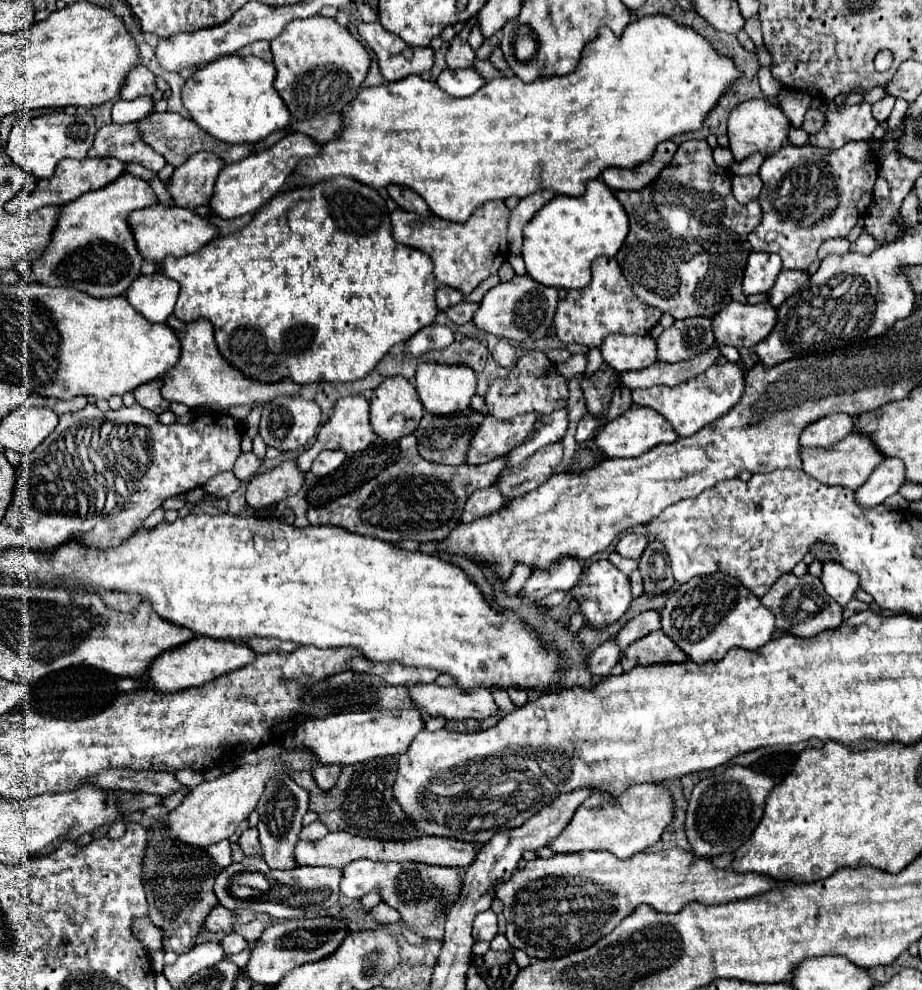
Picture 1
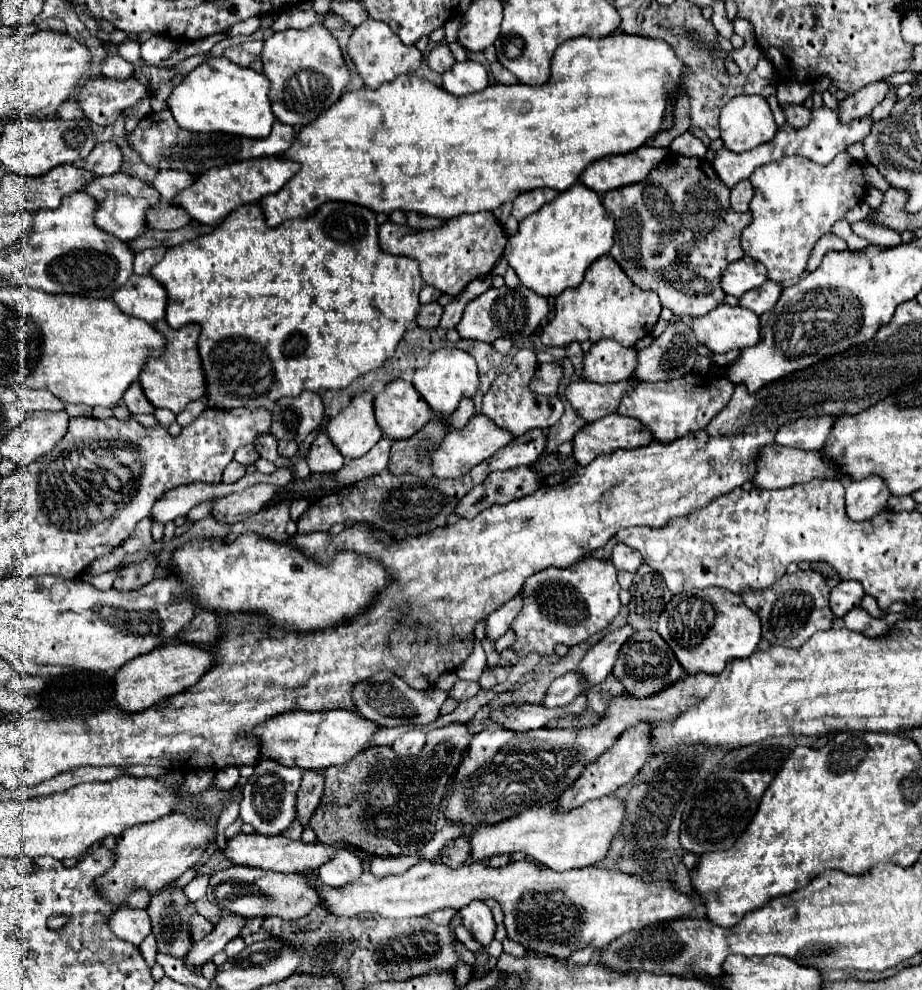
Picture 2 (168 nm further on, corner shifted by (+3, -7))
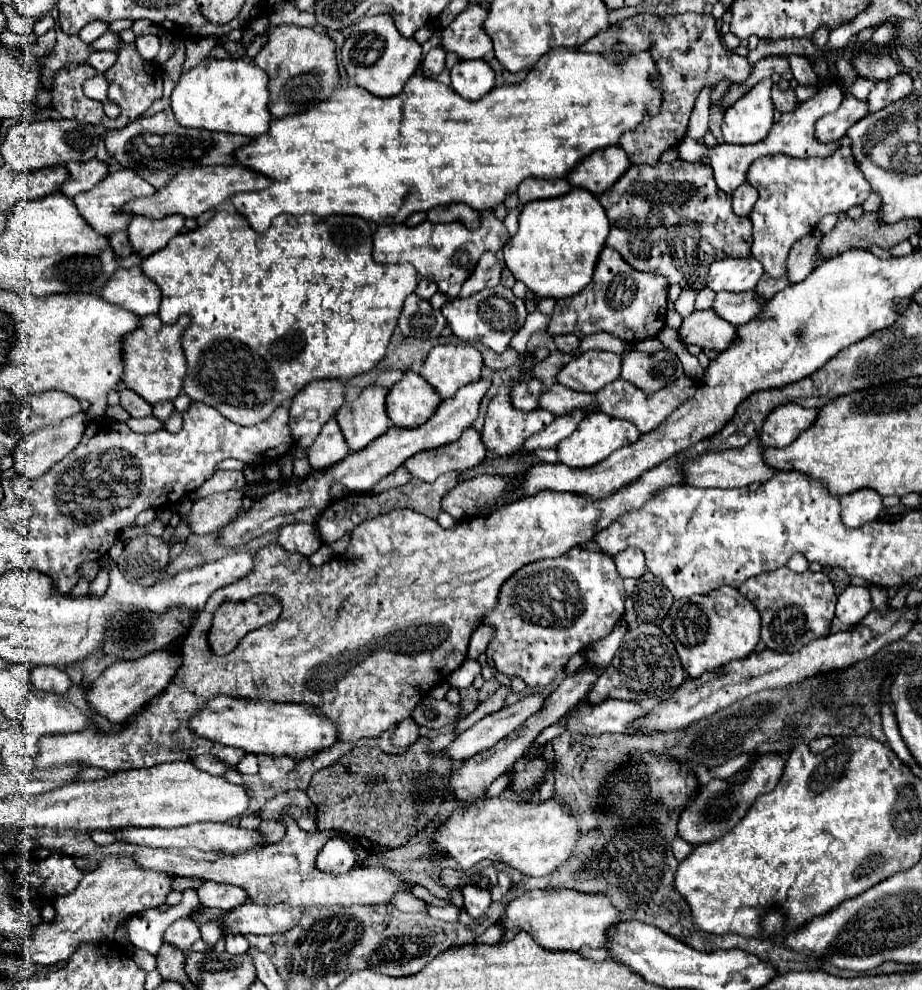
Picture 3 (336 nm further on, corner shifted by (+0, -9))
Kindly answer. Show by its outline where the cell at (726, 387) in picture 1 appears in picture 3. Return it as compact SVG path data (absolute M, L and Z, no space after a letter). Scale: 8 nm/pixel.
M681 376L677 382L673 382L671 386L665 386L663 390L657 390L653 394L643 392L641 388L637 388L635 384L619 378L617 382L611 382L609 386L601 388L601 392L597 392L597 404L599 410L613 416L613 418L621 418L621 420L629 420L637 426L637 430L641 434L647 434L651 430L655 430L657 426L661 426L671 414L673 410L677 410L683 402L687 402L695 392L697 392L697 380L689 378L689 376Z

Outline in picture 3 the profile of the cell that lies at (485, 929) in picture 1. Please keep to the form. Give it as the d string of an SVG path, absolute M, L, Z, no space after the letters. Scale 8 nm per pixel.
M465 886L461 892L463 892L463 898L465 898L465 910L467 910L469 916L479 918L489 910L489 906L491 906L489 890L475 888L475 886Z

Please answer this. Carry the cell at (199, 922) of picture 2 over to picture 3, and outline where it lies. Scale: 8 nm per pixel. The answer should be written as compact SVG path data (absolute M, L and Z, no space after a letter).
M179 918L175 920L167 930L165 930L165 936L163 940L173 944L173 946L179 946L183 952L189 952L193 942L197 942L201 938L201 932L199 932L199 926L191 920L191 918Z

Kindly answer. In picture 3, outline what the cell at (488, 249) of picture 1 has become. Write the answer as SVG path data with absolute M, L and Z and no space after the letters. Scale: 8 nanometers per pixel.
M483 210L483 212L479 212L479 228L477 230L469 230L463 222L449 222L449 224L423 222L415 228L407 228L405 224L383 224L377 228L377 232L373 236L373 260L381 262L381 264L411 264L411 266L415 266L419 276L437 282L441 294L445 294L447 298L455 298L459 294L463 282L471 276L479 258L485 252L499 252L507 242L509 242L509 234L507 234L503 222L493 214L493 210Z

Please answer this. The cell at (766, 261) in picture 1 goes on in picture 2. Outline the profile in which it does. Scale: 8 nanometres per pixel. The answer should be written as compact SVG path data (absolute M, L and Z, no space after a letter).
M744 256L734 264L728 264L726 272L722 272L722 290L738 298L752 288L760 288L766 280L766 268L758 264L758 260L750 260L750 256Z

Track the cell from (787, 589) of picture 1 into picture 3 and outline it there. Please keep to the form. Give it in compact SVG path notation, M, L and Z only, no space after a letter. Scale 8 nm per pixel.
M783 566L781 570L745 580L739 592L759 610L761 640L769 650L775 652L797 652L811 640L825 638L835 618L837 594L831 580L823 572L807 570L803 574L797 574Z

